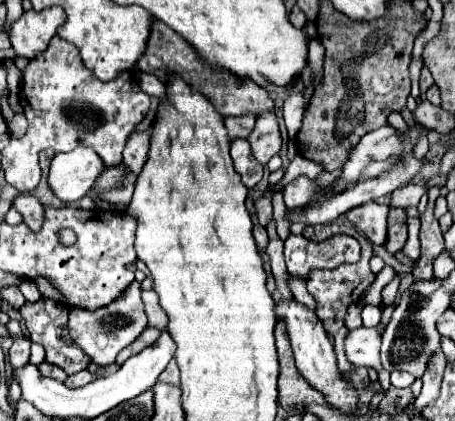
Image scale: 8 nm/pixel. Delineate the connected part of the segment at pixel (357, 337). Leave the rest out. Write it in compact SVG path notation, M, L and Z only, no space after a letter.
M385 307L381 315L381 323L377 327L359 327L349 331L345 339L345 353L347 359L357 365L357 367L373 367L379 375L379 383L386 390L390 385L390 373L383 369L381 359L379 359L379 349L381 349L381 335L383 329L387 327L391 319L393 307Z

